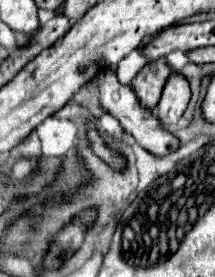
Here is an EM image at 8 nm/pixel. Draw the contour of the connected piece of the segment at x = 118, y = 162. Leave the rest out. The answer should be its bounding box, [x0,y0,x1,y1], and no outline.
[89,126,125,170]

